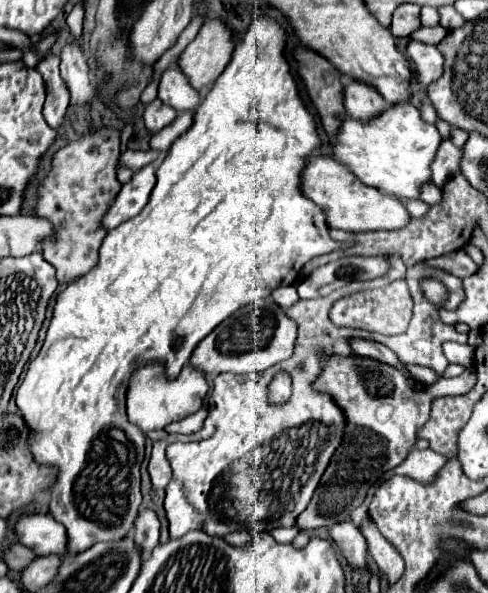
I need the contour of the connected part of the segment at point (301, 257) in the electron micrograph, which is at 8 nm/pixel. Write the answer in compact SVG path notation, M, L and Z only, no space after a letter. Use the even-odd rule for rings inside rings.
M254 19L252 27L248 29L244 43L234 51L232 61L224 69L224 73L216 79L214 87L206 93L204 101L194 111L194 125L190 131L186 131L182 137L176 139L176 143L170 147L166 159L160 163L156 171L156 187L152 189L148 205L134 217L118 225L116 229L108 231L100 245L100 261L98 265L80 277L78 281L72 281L56 299L54 305L54 317L48 327L46 341L38 353L38 357L28 365L24 383L16 391L16 405L18 411L30 427L30 439L28 447L32 453L34 463L44 467L56 467L58 475L54 485L48 489L52 495L50 501L50 515L66 527L68 543L66 543L66 555L80 553L90 549L94 543L100 541L118 541L124 537L134 535L134 519L138 517L140 505L142 505L142 491L140 491L140 463L144 461L144 433L134 427L126 417L126 391L130 385L132 375L148 363L160 363L164 367L166 379L176 379L182 367L188 363L192 351L196 345L210 333L214 327L218 327L224 319L228 319L234 311L238 311L244 305L250 305L258 299L270 297L270 293L288 281L294 267L298 263L306 263L316 255L334 251L334 241L328 235L328 225L324 219L324 213L320 207L316 207L312 201L302 199L300 193L300 171L304 167L306 157L320 147L320 139L316 133L314 117L306 111L302 99L298 97L296 81L290 73L290 67L282 55L284 49L284 31L270 19Z

